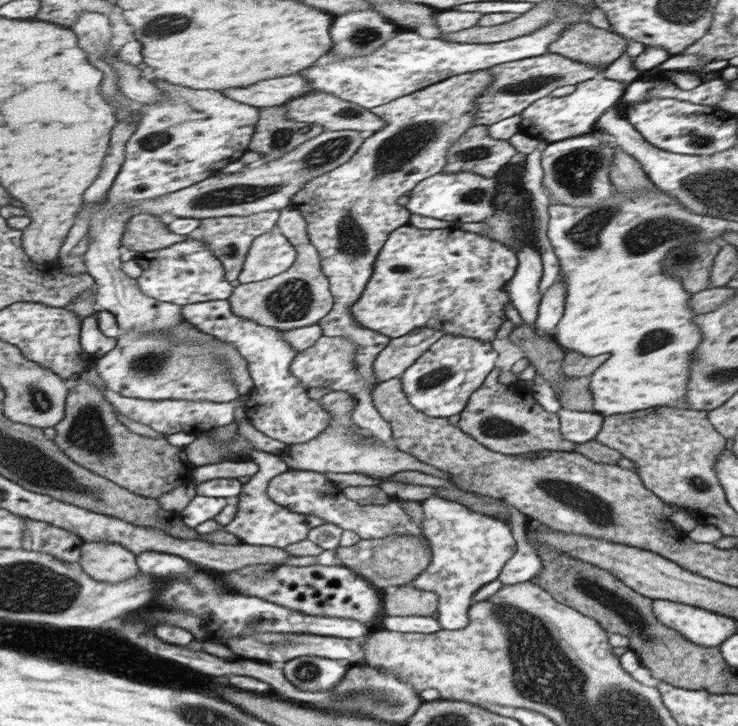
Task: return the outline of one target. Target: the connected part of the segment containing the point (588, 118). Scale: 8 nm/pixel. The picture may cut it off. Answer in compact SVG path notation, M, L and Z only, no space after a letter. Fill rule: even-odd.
M604 71L594 79L586 80L574 87L572 94L566 96L543 96L526 107L521 112L522 122L520 131L528 134L535 140L546 140L548 143L564 140L580 134L593 133L595 124L608 107L616 105L618 99L624 94L626 85L618 80L608 80Z

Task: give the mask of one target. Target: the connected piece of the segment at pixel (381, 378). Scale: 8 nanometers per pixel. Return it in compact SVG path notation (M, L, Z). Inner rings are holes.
M418 328L409 335L390 339L388 346L374 361L374 378L378 383L398 378L443 335L445 333L440 330Z

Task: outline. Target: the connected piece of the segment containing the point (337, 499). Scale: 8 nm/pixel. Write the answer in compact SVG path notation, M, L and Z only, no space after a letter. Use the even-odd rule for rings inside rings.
M292 469L270 482L269 493L287 510L316 514L324 520L324 523L336 524L343 530L352 530L363 540L382 539L392 535L411 535L424 539L422 528L404 511L402 500L392 498L392 501L386 504L366 504L350 500L342 493L342 489L334 485L324 473Z

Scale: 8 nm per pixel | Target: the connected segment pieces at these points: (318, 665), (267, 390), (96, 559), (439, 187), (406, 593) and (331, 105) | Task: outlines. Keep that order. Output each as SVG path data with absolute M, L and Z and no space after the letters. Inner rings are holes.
M302 656L292 660L286 666L286 674L290 680L302 688L312 692L332 690L348 672L348 668L338 660L322 660L318 656Z
M230 299L186 305L184 316L198 330L218 340L236 343L238 350L249 360L249 368L256 386L252 400L246 404L246 413L256 429L285 442L288 446L306 443L322 435L322 431L326 430L332 421L332 416L322 408L320 400L312 400L308 396L308 386L294 376L293 364L300 352L283 339L283 332L263 326L250 318L238 316Z
M116 542L86 543L80 563L100 582L126 582L141 572L137 554Z
M440 171L429 176L413 189L406 210L410 214L418 214L438 220L451 221L455 225L461 223L486 223L486 218L492 218L492 198L496 194L496 177L484 178L473 172L447 173Z
M402 585L385 594L388 616L426 616L437 612L439 596L430 590Z
M308 94L287 105L287 118L309 124L322 124L325 130L358 131L367 139L386 122L371 110L340 100L332 94Z

